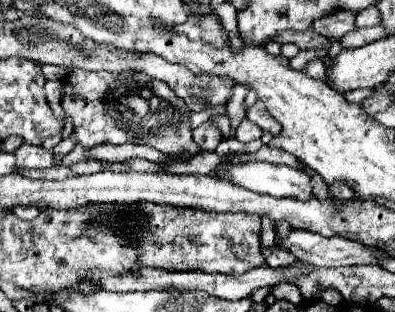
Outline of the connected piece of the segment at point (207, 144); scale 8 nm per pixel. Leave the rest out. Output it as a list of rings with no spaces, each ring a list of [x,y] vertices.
[[[206,121],[206,123],[202,123],[200,127],[194,129],[192,139],[202,151],[214,151],[220,143],[220,129],[214,123]]]

